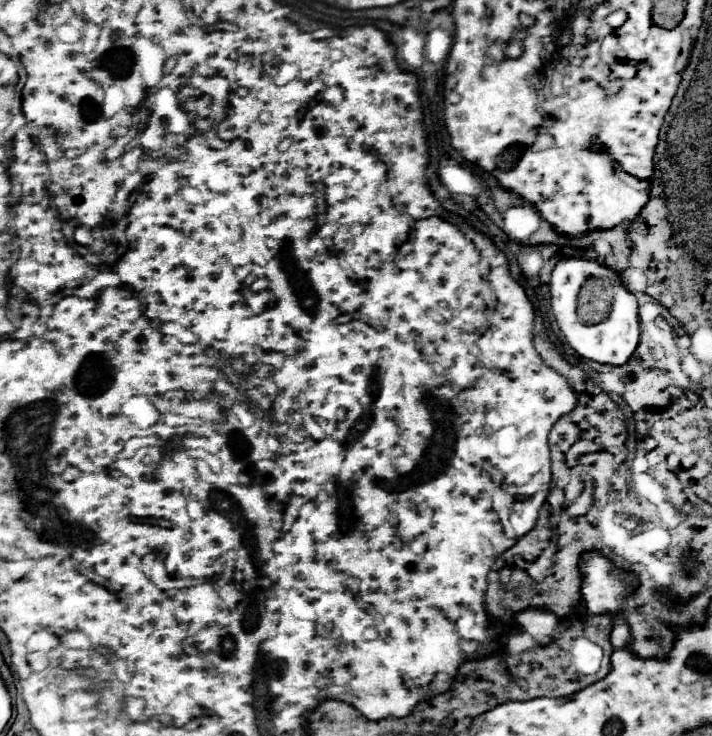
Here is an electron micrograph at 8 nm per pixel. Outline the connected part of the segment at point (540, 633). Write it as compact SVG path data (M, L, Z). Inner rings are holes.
M527 608L525 612L519 612L515 616L515 622L521 624L521 630L531 634L537 644L551 642L551 634L555 634L555 626L557 626L557 620L553 620L549 612L535 608Z

